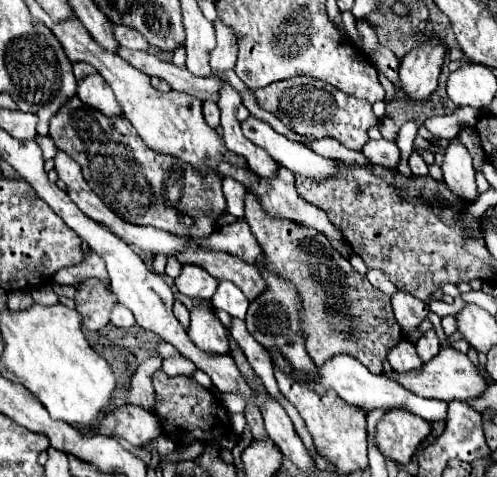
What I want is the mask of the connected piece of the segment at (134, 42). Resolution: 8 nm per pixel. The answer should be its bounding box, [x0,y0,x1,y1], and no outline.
[113,24,151,52]

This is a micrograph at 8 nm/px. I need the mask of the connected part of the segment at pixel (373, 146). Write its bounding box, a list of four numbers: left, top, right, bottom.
[361,140,399,168]

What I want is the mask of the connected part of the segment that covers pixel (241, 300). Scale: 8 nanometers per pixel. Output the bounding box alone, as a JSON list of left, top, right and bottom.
[211,280,249,318]

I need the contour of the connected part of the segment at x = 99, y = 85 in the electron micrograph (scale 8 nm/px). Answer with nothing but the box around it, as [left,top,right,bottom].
[77,74,121,116]

